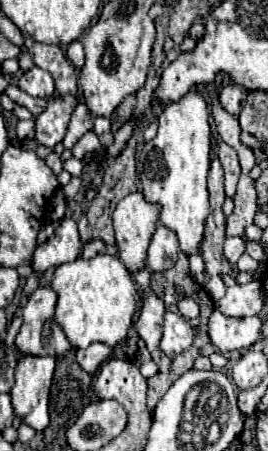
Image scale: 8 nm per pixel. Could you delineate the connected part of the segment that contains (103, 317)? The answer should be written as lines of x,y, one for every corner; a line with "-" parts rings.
99,254
91,260
77,258
75,262
67,262
57,266
55,276
51,280
51,286
57,290
57,310
55,310
55,320
57,324
65,330
67,340
75,348
87,348
93,342
105,342
107,346
115,346
121,340
125,340
127,330
133,322
133,314
137,308
137,288
133,282
131,272
125,268
125,264
117,256
109,254

